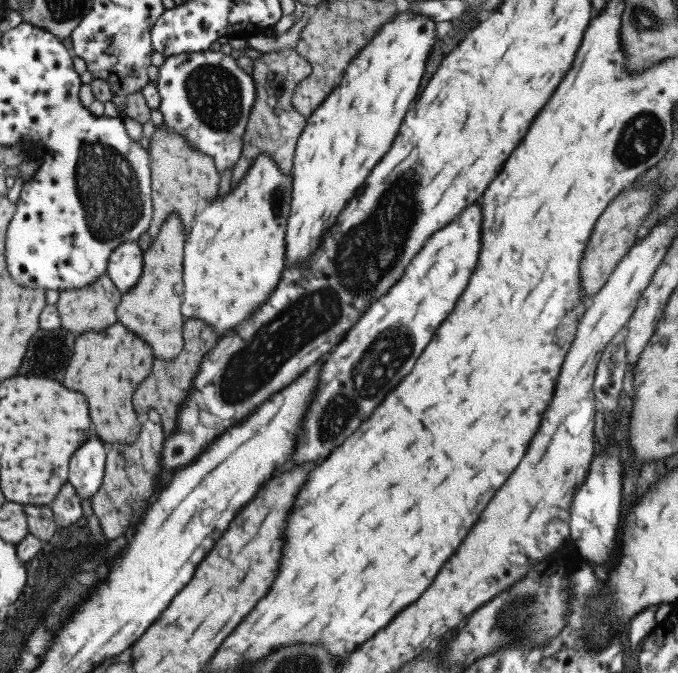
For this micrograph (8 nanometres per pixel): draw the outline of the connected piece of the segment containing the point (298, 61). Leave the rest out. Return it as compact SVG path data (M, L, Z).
M285 47L280 51L262 53L252 59L250 77L253 81L255 98L242 134L241 154L231 168L231 189L236 187L259 153L267 153L282 173L290 174L297 138L306 121L306 118L292 107L290 98L297 83L309 73L310 64L299 56L294 48Z

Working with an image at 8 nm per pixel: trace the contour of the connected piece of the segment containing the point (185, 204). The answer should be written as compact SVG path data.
M163 123L154 127L155 130L153 136L149 138L147 150L150 168L150 199L153 212L146 231L149 232L151 238L154 238L161 223L169 215L175 213L182 222L186 236L194 222L197 210L202 209L205 203L217 197L218 170L210 156L187 146L187 142L179 134L167 128Z

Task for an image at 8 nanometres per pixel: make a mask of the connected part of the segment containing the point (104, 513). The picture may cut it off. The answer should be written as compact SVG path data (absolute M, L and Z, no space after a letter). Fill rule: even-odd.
M147 410L147 420L140 424L139 434L132 443L111 443L107 446L103 482L89 498L92 513L98 518L107 541L125 534L133 521L137 524L151 503L154 488L157 488L159 482L160 452L164 435L160 417L153 410Z

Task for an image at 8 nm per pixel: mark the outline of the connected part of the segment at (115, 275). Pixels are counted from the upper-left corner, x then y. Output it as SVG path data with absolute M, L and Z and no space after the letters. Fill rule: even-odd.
M125 241L116 246L106 262L106 275L123 294L139 278L142 269L142 251L136 241Z

